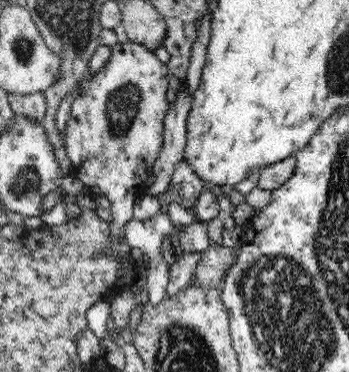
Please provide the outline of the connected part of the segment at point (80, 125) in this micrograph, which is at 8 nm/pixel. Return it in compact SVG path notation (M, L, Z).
M130 40L116 43L114 46L110 47L110 56L108 61L100 68L100 70L91 77L91 81L86 84L86 88L81 97L78 97L71 107L71 114L68 117L68 120L65 124L65 132L64 132L64 144L66 148L66 153L68 159L71 161L73 175L82 182L83 186L86 188L87 192L93 196L101 196L104 195L108 200L112 203L111 213L113 215L113 221L109 224L111 226L111 247L104 251L105 254L113 254L117 256L117 258L124 258L126 254L129 254L131 251L131 246L125 242L122 243L120 238L123 236L123 227L128 220L133 218L134 206L136 206L137 202L143 198L146 194L146 180L149 175L152 173L154 169L156 160L159 158L159 154L161 152L163 146L163 138L164 138L164 128L163 124L165 121L166 113L170 108L168 99L166 99L166 93L168 92L168 79L170 76L168 75L169 68L166 64L164 64L158 57L154 51L148 50L145 46L141 44L132 42Z

